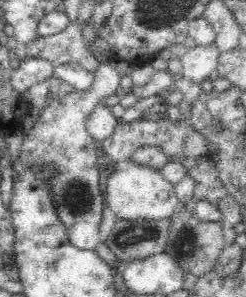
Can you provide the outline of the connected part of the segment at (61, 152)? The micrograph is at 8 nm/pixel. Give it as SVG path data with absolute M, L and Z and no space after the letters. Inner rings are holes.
M104 60L98 64L93 73L90 89L60 95L41 109L38 122L25 135L19 152L19 166L28 163L39 165L44 161L52 161L58 167L58 174L52 178L52 197L57 202L60 219L68 229L68 238L74 246L95 250L100 242L100 221L103 211L102 190L98 184L99 166L96 149L99 144L89 135L85 127L87 115L100 98L116 94L120 86L120 76L112 66L112 60Z

